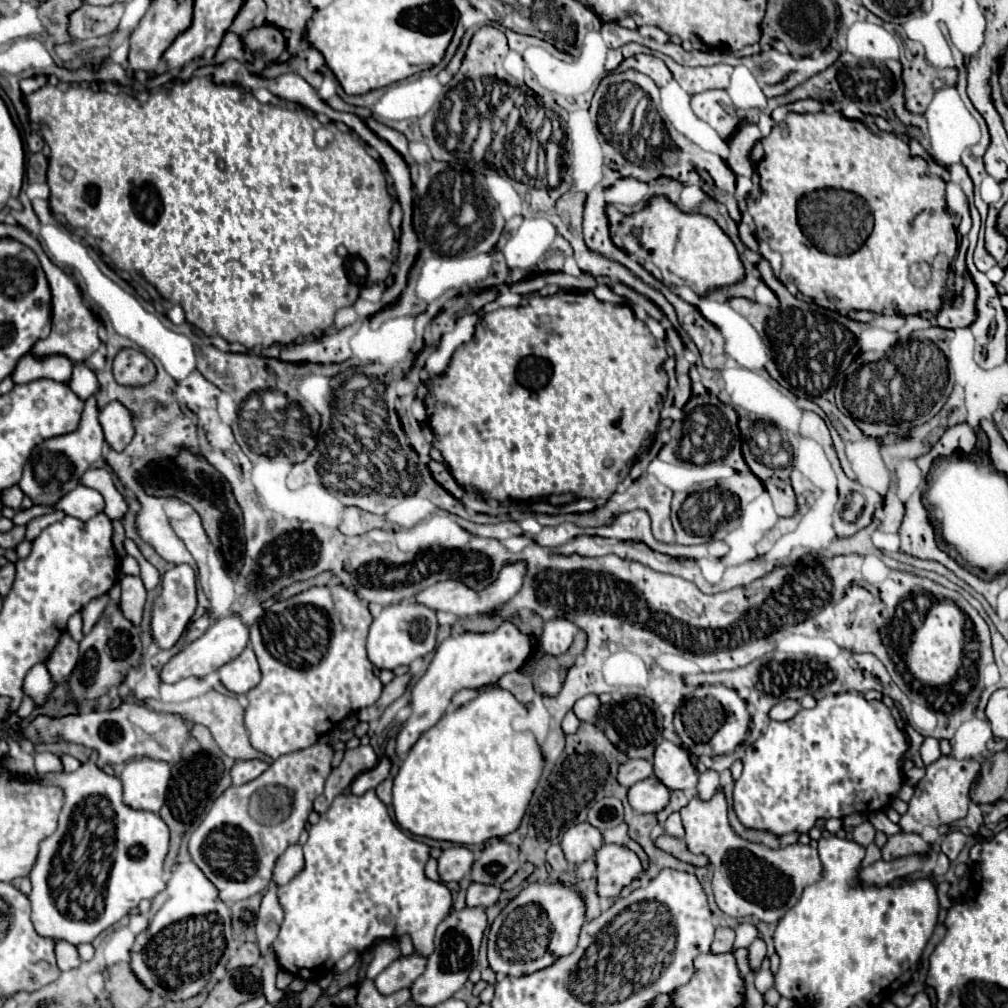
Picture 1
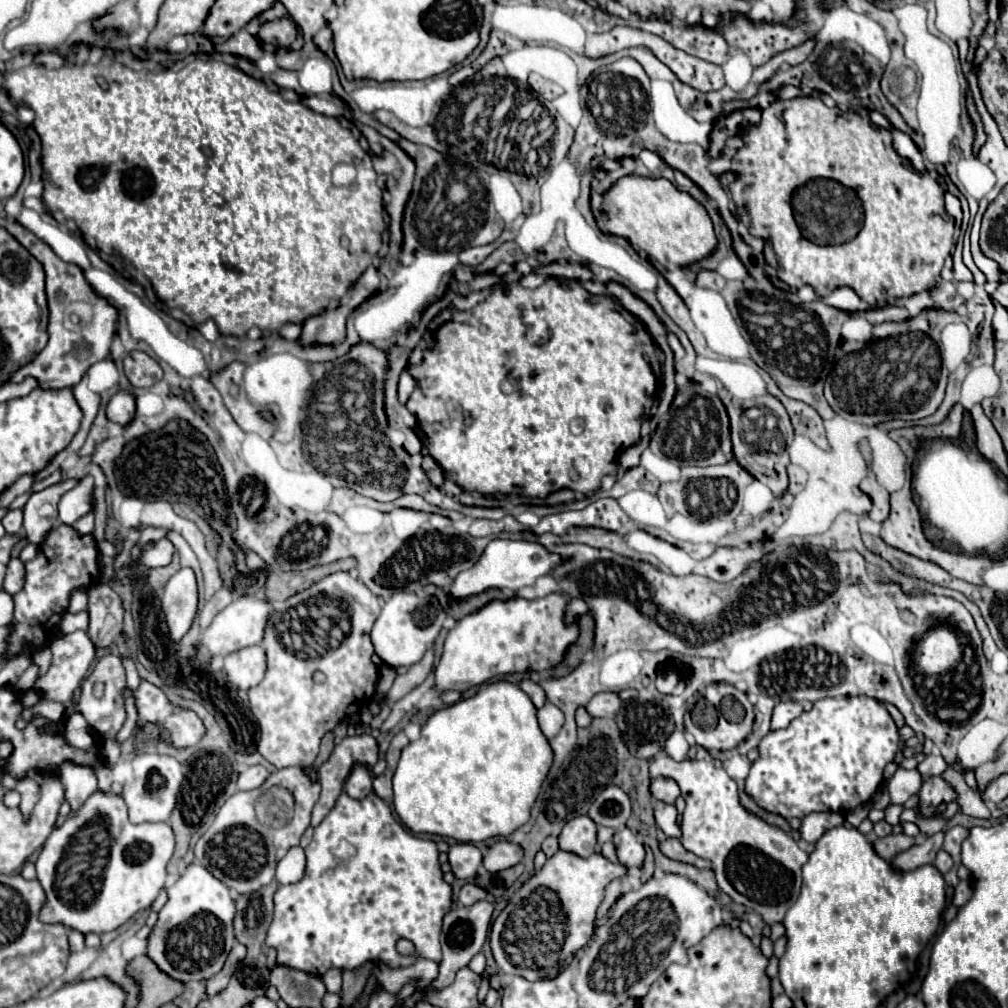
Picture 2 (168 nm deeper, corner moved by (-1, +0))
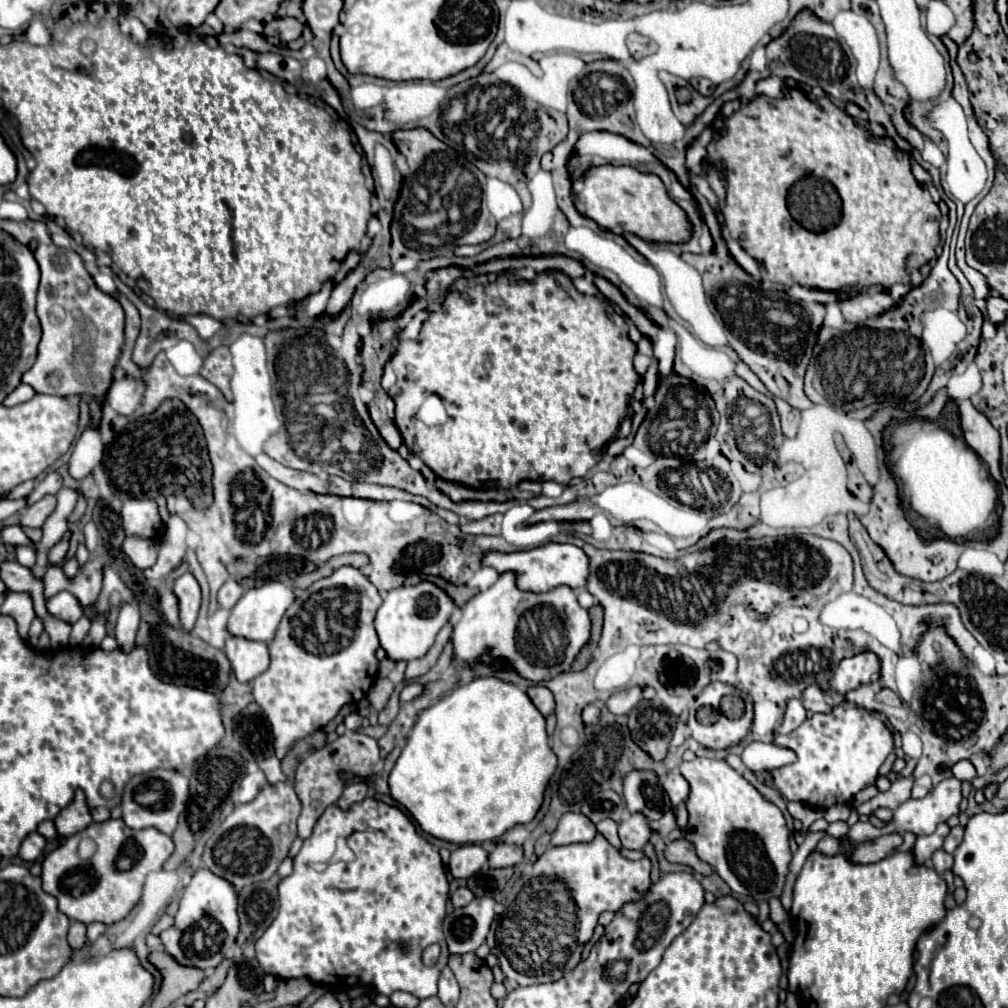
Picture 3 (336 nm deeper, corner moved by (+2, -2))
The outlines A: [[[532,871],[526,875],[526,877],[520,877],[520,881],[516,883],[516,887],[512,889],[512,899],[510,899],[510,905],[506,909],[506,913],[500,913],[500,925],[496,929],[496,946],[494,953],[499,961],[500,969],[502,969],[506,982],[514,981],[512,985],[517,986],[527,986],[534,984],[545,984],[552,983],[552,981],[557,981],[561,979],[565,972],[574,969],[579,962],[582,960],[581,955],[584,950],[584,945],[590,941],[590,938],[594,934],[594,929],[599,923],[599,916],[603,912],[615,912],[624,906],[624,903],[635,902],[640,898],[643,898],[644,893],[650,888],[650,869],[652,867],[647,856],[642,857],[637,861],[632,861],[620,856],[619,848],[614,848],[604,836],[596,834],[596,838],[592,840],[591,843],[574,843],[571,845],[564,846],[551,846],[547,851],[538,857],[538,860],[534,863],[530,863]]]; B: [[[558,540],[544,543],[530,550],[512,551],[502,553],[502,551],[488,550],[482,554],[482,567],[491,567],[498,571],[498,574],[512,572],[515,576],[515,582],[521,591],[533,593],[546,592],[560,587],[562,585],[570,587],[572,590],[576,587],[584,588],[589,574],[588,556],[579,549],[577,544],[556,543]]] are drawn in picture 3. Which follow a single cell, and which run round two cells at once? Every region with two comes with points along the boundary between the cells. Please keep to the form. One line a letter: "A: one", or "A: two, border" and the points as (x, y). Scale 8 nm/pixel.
A: one
B: one

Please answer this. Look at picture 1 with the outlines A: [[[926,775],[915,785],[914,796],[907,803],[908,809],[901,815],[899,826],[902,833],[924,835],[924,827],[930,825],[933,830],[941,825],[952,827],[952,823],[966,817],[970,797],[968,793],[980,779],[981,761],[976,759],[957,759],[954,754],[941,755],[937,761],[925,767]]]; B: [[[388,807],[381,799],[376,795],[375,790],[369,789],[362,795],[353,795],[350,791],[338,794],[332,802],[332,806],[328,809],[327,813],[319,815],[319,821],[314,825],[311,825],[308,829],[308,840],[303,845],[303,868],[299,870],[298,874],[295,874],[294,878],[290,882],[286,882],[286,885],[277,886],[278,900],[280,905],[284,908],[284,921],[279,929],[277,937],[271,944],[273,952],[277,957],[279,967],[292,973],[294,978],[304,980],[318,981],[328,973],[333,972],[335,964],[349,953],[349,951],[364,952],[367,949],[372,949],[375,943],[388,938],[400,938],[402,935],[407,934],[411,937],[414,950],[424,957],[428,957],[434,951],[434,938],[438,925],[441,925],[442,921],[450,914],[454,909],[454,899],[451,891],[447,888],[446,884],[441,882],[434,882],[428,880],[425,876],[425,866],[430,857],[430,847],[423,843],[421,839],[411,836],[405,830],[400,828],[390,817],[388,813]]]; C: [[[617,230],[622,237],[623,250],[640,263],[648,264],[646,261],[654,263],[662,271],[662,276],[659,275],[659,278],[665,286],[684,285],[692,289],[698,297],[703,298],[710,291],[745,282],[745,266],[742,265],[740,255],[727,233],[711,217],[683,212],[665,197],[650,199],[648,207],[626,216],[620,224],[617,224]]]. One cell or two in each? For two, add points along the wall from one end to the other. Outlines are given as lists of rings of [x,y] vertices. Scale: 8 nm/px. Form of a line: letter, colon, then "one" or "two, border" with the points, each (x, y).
A: one
B: one
C: one

